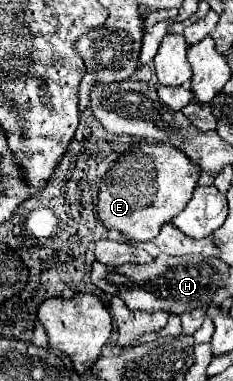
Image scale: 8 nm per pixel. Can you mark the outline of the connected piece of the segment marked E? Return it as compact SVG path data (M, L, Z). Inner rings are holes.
M141 141L139 147L127 149L107 169L101 187L97 215L105 229L117 231L129 241L149 241L157 237L163 223L169 223L193 195L199 179L197 165L171 145L157 145L155 141Z

